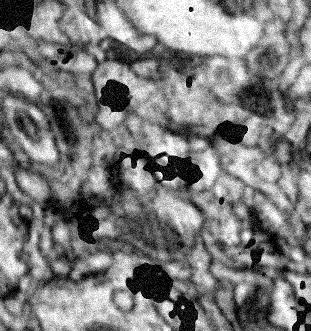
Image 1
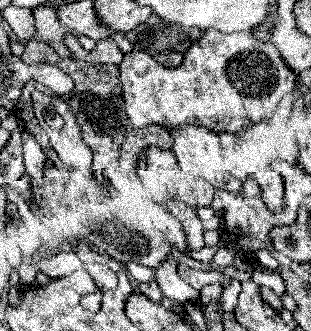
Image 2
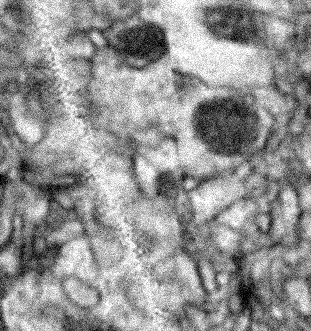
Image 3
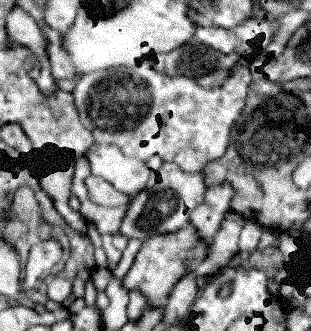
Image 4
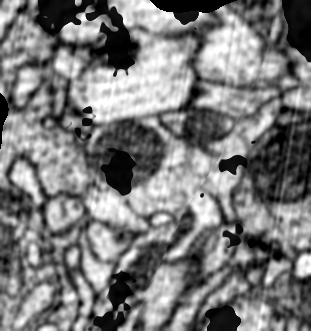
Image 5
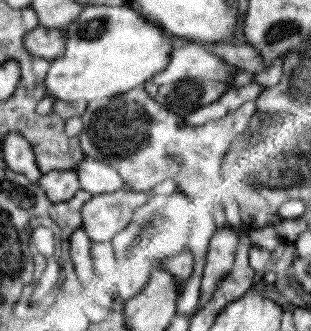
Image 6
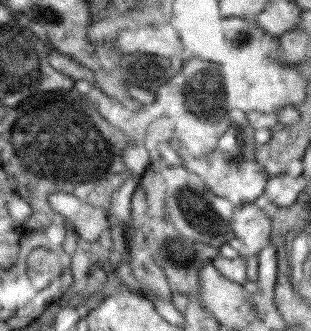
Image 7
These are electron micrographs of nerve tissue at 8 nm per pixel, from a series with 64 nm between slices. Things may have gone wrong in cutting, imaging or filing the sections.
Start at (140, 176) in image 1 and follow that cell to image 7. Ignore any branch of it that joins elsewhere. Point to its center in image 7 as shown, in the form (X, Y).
(149, 279)

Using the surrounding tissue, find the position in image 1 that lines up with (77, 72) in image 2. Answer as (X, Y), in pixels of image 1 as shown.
(51, 79)

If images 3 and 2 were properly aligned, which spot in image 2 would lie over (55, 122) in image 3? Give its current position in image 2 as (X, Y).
(97, 150)

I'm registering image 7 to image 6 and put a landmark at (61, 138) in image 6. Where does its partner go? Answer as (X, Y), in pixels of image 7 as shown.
(276, 146)

